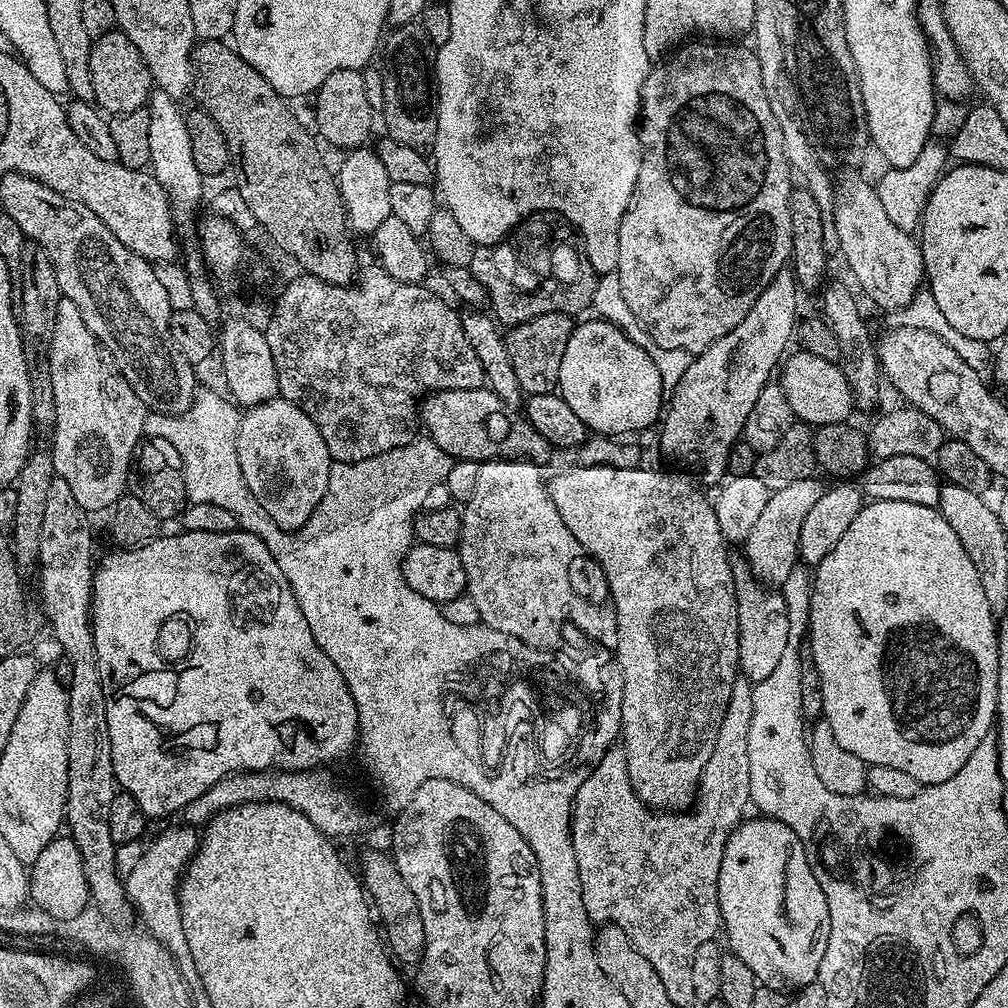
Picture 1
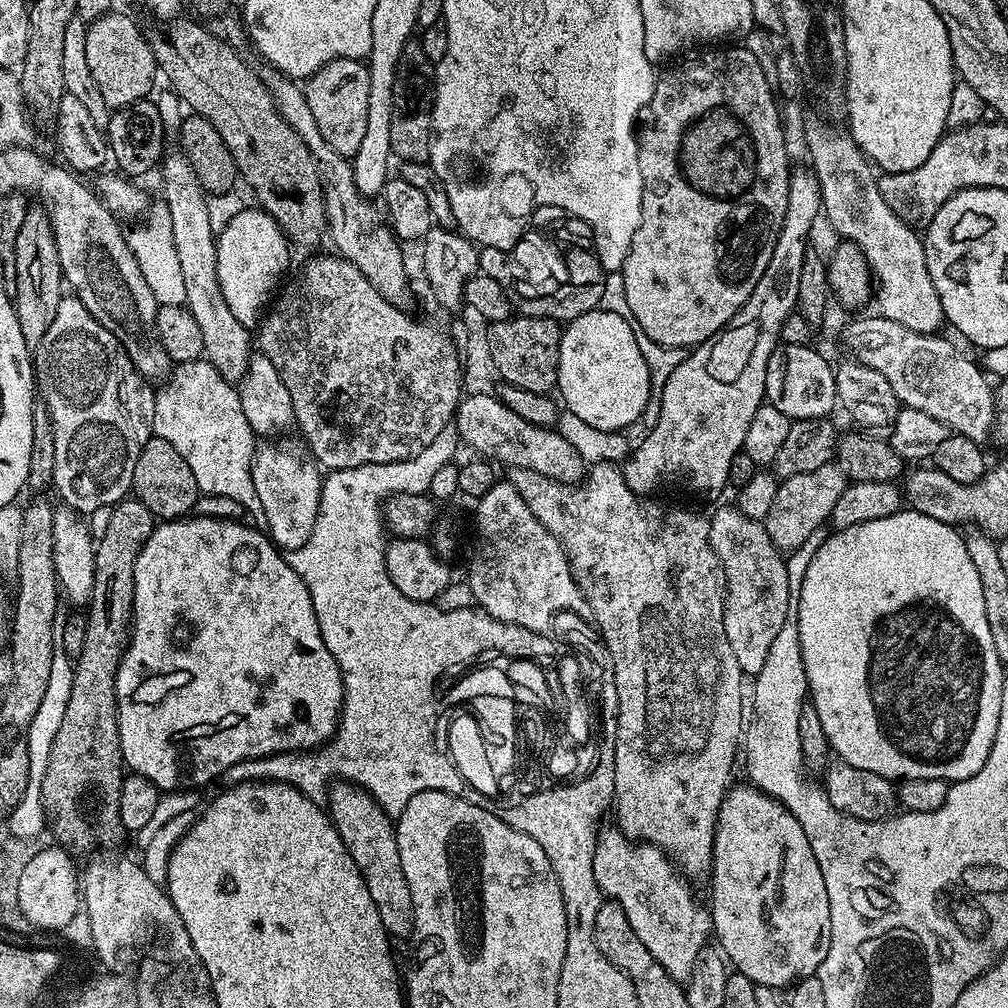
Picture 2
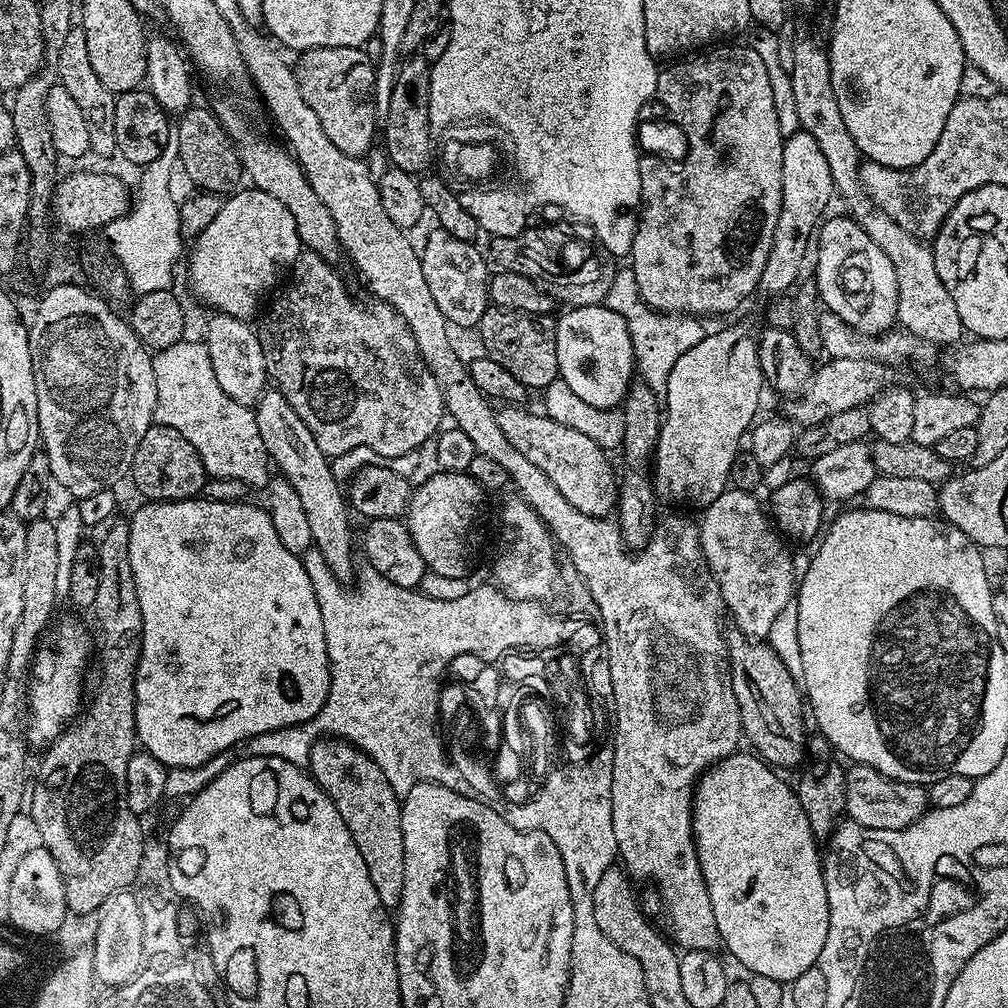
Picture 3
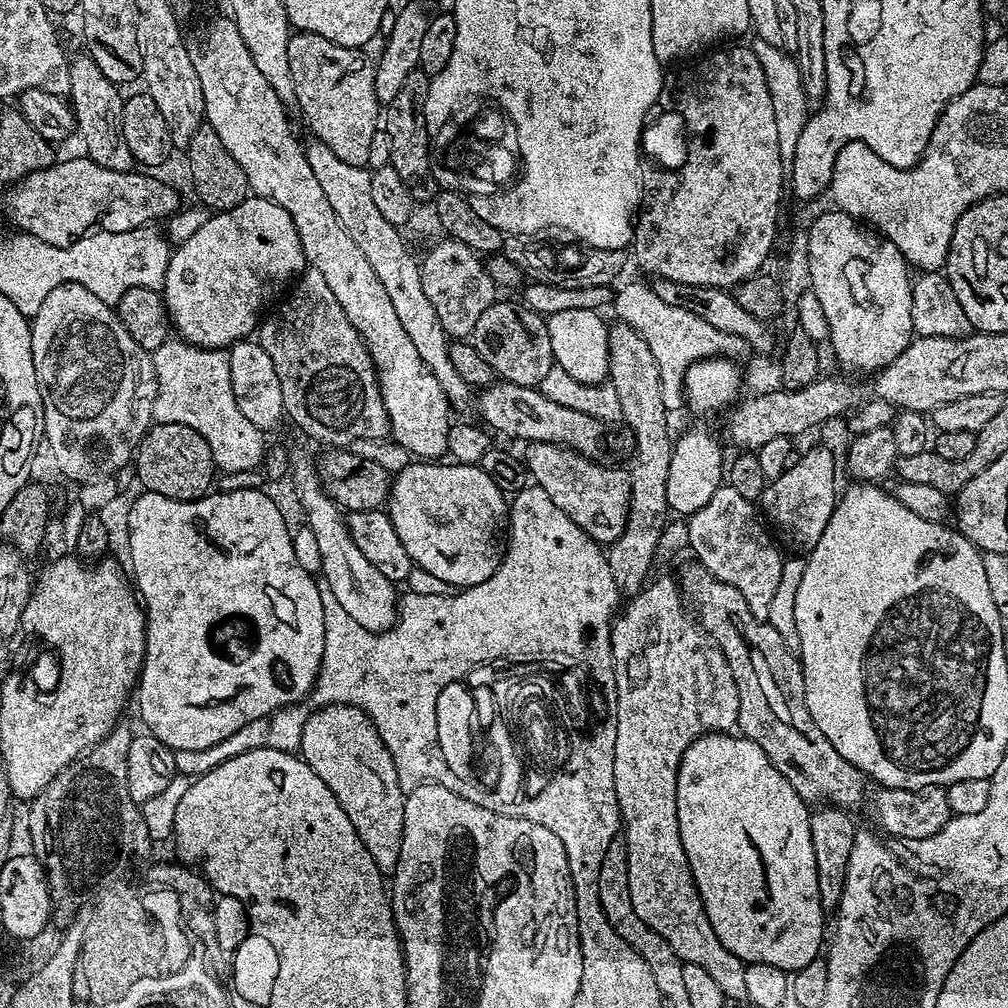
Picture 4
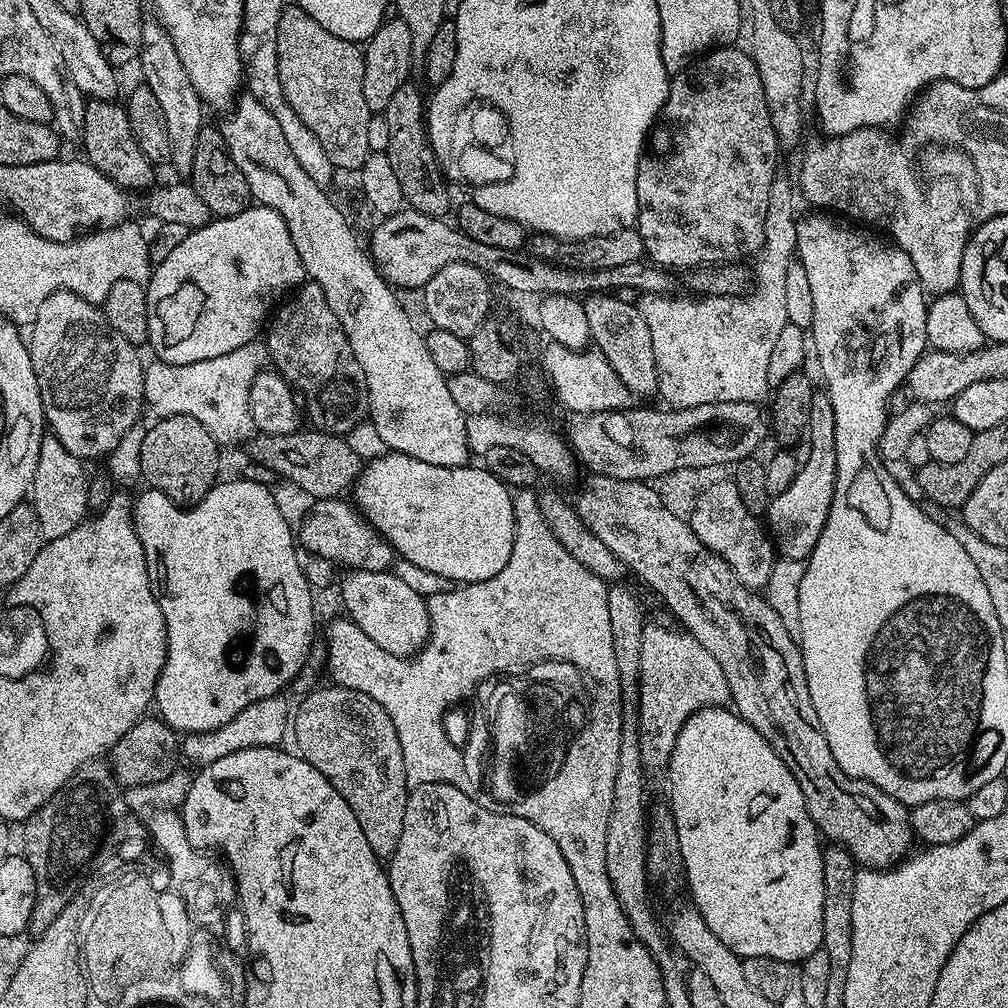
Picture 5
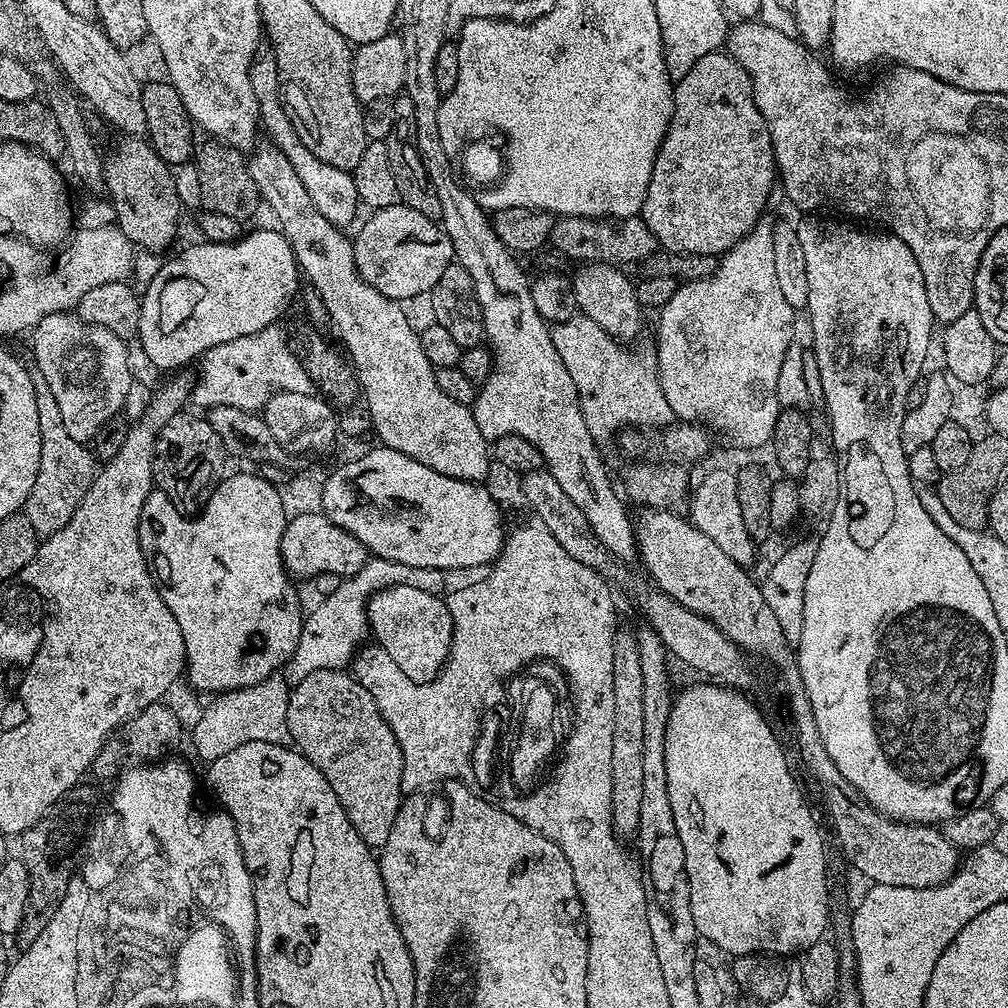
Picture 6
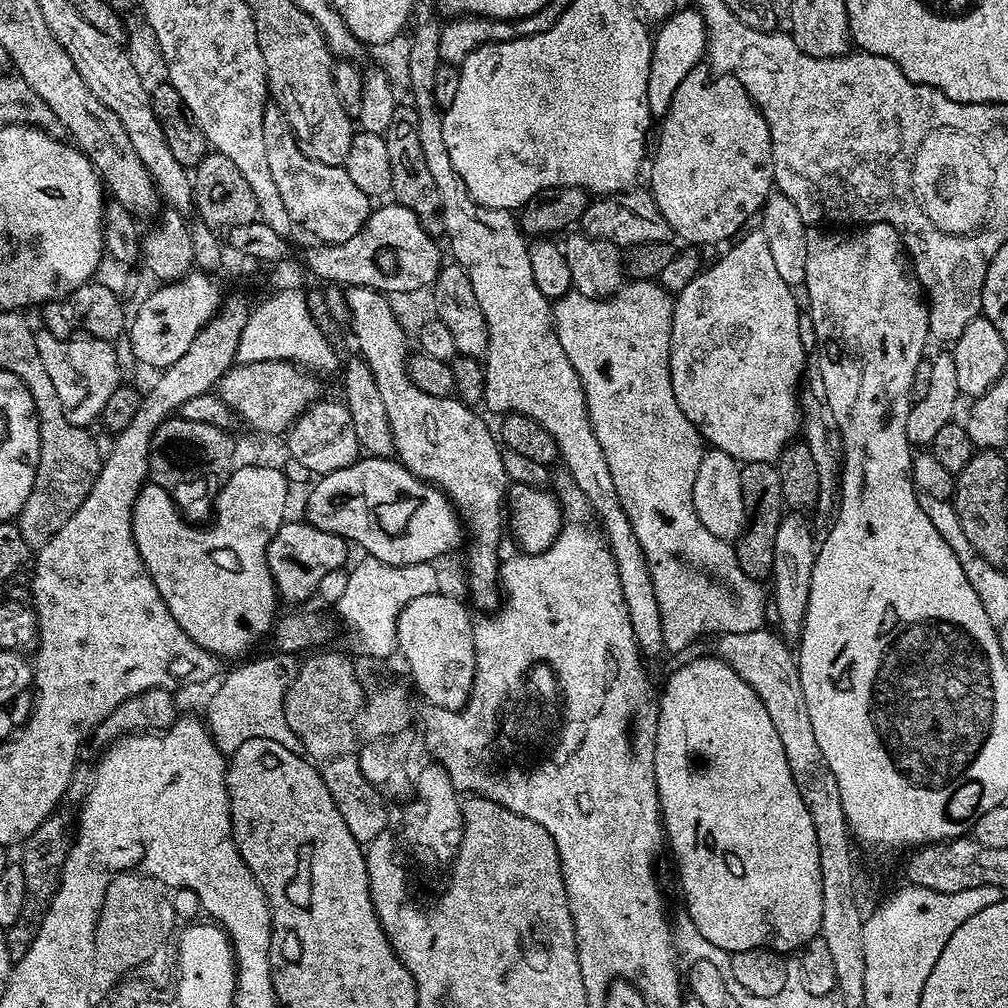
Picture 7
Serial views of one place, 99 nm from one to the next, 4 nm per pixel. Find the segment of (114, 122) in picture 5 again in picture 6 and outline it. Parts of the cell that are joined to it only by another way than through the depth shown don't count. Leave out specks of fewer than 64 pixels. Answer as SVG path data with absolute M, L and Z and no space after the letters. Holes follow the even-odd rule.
M127 134L118 139L103 163L105 191L115 210L116 226L139 249L160 252L173 242L178 232L178 218L182 214L173 171L147 139Z

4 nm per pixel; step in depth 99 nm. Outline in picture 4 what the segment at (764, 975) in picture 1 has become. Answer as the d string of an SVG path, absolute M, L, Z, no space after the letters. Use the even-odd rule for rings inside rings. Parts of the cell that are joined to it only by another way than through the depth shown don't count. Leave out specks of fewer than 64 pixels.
M727 731L710 732L706 736L698 737L692 745L682 754L682 762L678 766L678 834L682 838L682 850L686 850L686 858L690 862L690 870L692 877L696 883L698 894L702 898L702 906L706 910L706 918L710 918L710 926L714 926L714 934L718 934L718 942L722 942L722 946L726 946L726 950L730 950L730 954L734 954L738 959L744 961L745 965L749 964L765 964L766 966L778 966L782 971L793 974L800 968L809 965L815 958L821 955L822 949L826 944L826 932L824 936L824 919L826 913L822 908L822 902L819 901L818 892L818 873L814 862L814 845L811 842L811 818L809 805L798 794L798 790L794 790L794 786L790 786L790 782L786 782L786 778L778 771L770 762L770 758L766 758L766 750L762 750L762 746L758 746L758 742L754 742L750 738L746 738L742 734L729 734Z

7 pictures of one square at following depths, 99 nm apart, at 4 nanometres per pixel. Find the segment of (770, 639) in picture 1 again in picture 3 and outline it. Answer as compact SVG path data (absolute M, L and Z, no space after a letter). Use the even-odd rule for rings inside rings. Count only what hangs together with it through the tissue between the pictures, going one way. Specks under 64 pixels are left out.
M729 487L703 509L698 527L704 561L718 582L725 609L732 611L745 637L760 642L770 634L782 606L794 599L798 577L792 568L793 553L784 549L785 541L756 498L751 492Z

